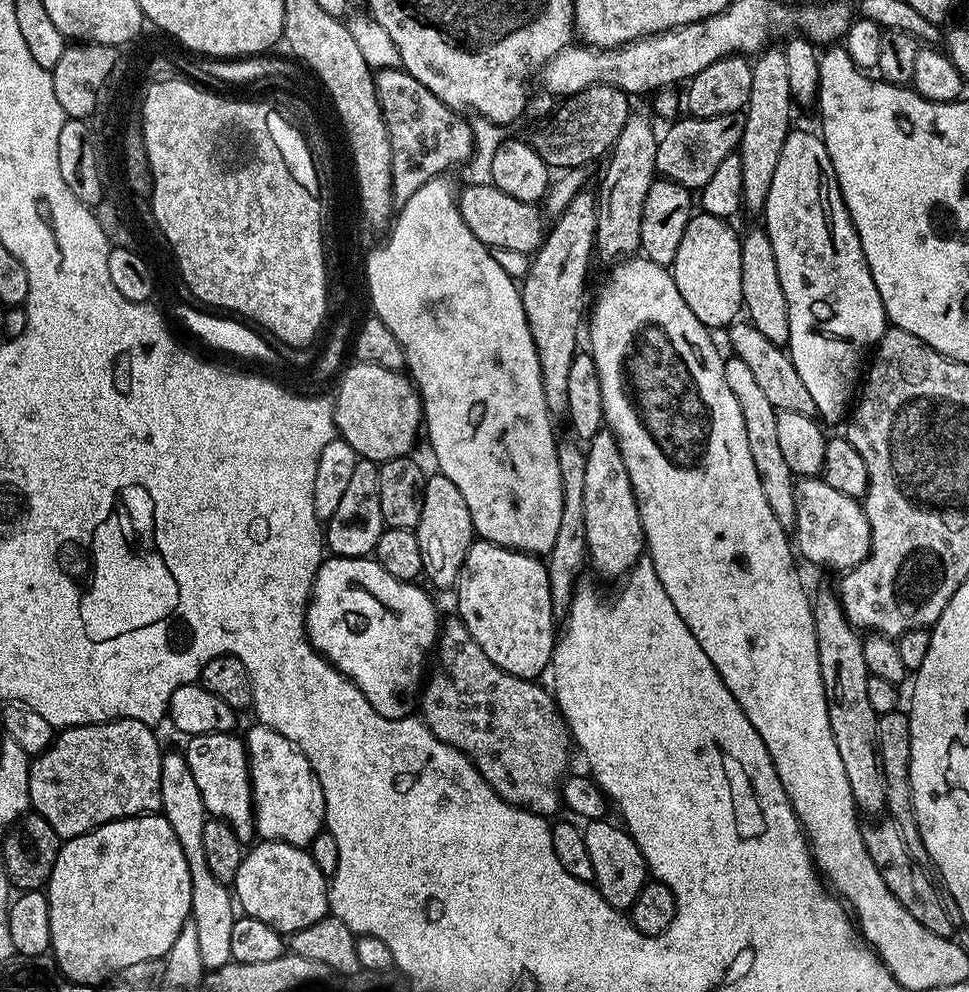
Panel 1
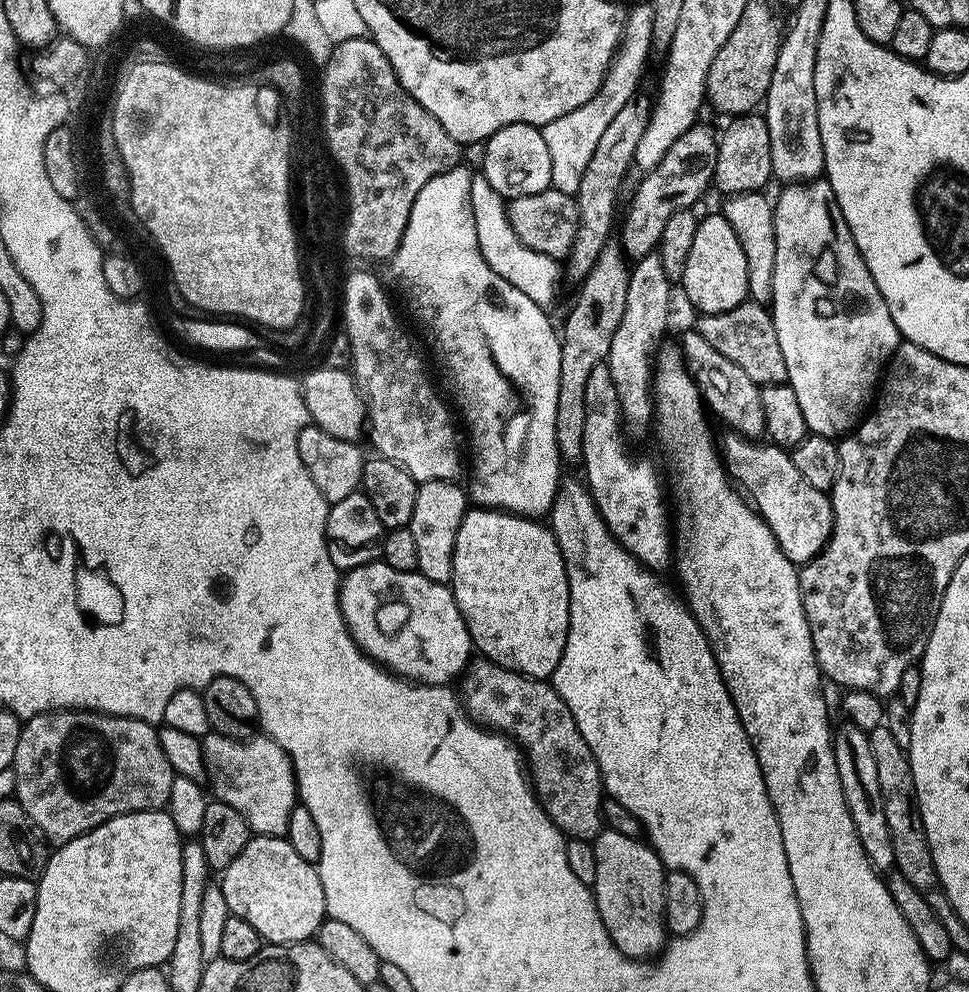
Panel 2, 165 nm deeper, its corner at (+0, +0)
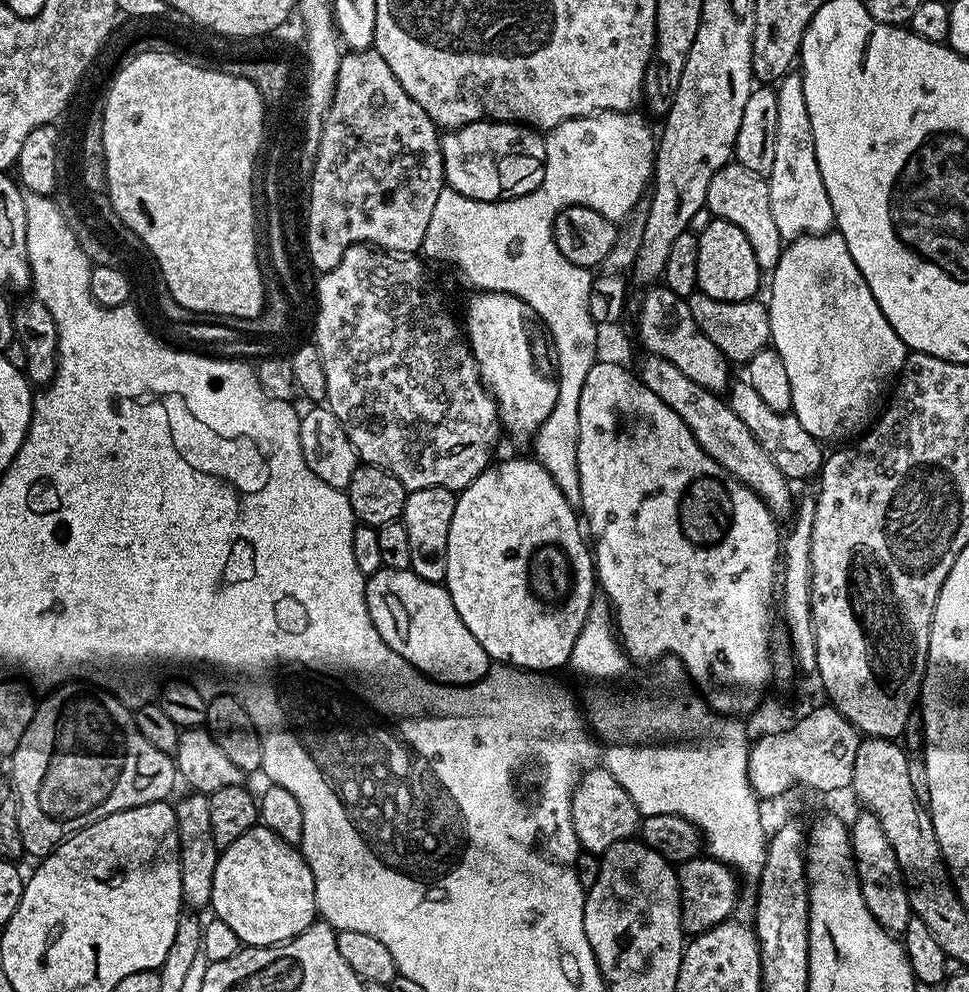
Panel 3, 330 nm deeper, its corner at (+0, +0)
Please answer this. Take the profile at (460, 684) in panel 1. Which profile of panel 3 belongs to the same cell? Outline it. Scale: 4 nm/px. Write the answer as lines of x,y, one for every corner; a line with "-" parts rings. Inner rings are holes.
604,766
592,768
581,776
579,784
572,792
570,816
581,849
597,854
602,854
618,842
633,839
642,823
638,806
634,806
634,798
626,794
618,778
614,778

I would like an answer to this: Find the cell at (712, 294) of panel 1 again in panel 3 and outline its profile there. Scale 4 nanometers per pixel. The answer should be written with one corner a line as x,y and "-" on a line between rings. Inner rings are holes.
712,218
698,235
700,241
698,242
697,289
710,298
718,298
722,302
753,299
760,288
762,273
754,258
754,250
750,250
750,242
746,234
730,222

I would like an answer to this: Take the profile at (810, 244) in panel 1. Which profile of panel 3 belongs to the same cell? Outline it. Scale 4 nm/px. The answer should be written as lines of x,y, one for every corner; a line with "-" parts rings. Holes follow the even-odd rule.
839,230
826,232
823,236
800,236
791,241
785,247
784,253
778,258
778,266
770,274
770,280
772,280
772,297
766,300
770,330
772,331
770,344
778,354
782,354
782,363
786,365
786,375
790,377
792,412
798,418
798,422
802,422
802,426
806,426
806,430
810,430
810,434
814,434
814,438
821,442
827,442
827,440
848,442
859,437
877,419
878,413
885,403
886,393
899,377
900,370
904,366
904,359
908,357
909,349
905,348
902,338
898,338
894,326
890,326
886,314
882,314
866,278
862,278
862,270
858,270
854,258
850,258
850,250

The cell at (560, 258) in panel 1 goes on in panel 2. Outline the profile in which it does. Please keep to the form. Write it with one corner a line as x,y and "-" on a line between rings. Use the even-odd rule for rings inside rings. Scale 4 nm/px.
637,94
628,99
626,106
618,110
618,115
606,126
602,138
598,138
598,146
594,154
590,154
590,163
586,166
586,174
578,182
576,205
580,211
578,234
574,238
572,253
566,257
566,272
576,282
584,279
594,270
594,262
598,262
598,254
610,242
608,236
612,232
612,223
616,220
616,199
620,196
620,187
624,184
628,172
633,171
632,159
634,150
638,150
638,141
646,134
646,126
650,122
654,100
651,95

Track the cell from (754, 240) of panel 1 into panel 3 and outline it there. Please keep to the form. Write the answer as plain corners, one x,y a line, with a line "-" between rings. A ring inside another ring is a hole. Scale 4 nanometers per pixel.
730,162
725,168
718,170
714,178
710,178
706,208
715,219
730,222
746,234
761,273
771,274
775,270
778,258
784,253
786,241
778,234
774,213
770,211
770,190
765,177
756,176
746,170
746,166

